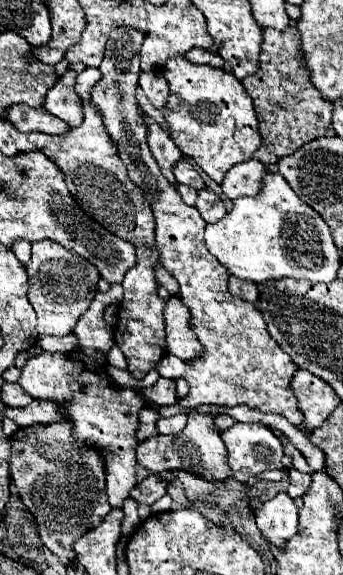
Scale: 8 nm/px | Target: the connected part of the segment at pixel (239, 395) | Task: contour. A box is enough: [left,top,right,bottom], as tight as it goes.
[93,27,303,427]

